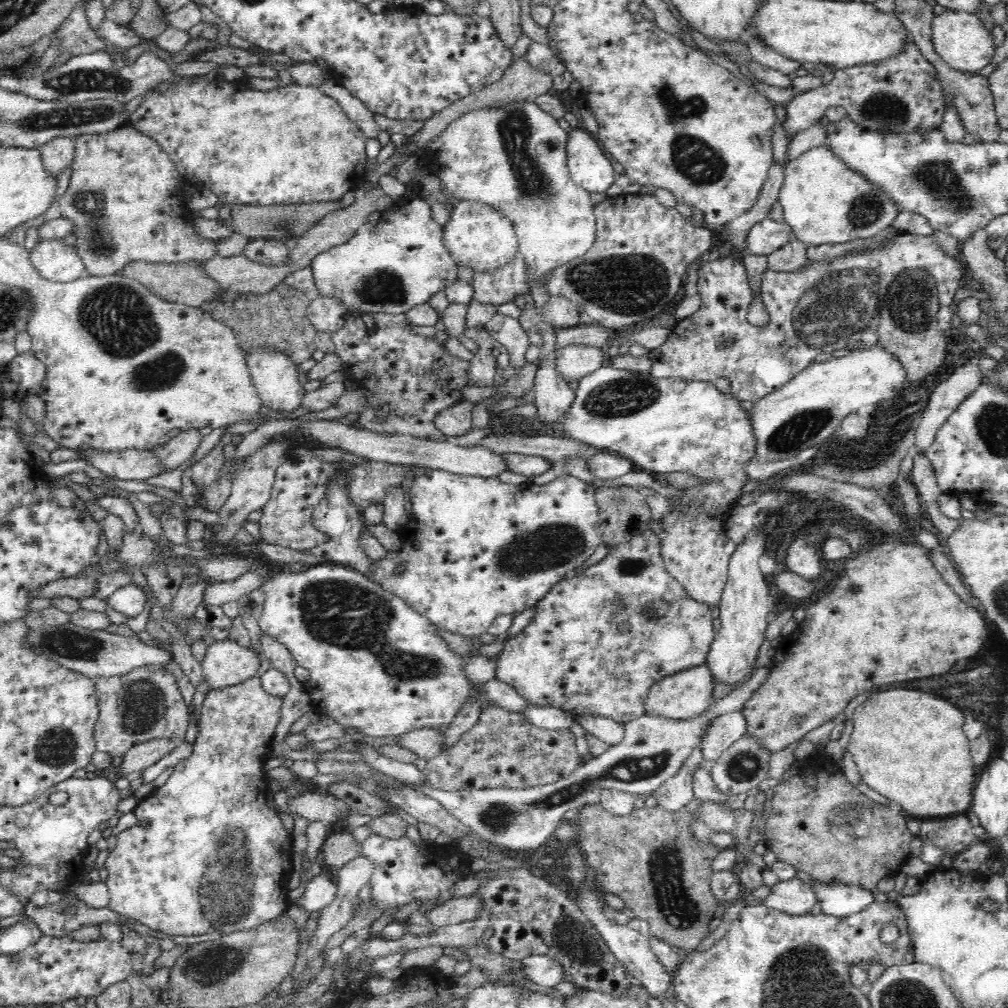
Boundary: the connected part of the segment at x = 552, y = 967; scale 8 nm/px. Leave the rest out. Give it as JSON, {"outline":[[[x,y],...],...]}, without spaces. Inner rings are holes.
{"outline":[[[532,954],[528,958],[523,958],[523,972],[527,974],[530,981],[544,988],[555,989],[555,986],[568,981],[564,965],[556,959],[542,954]]]}

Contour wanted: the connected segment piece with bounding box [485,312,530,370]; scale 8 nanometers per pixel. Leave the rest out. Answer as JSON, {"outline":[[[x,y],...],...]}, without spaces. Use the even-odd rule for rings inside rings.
{"outline":[[[496,313],[485,324],[488,333],[498,343],[502,343],[506,348],[510,358],[510,365],[520,370],[524,364],[525,352],[530,346],[528,334],[524,331],[524,327],[520,325],[519,319]]]}

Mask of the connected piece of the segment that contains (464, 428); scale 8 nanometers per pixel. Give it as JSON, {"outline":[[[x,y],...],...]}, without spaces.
{"outline":[[[463,401],[444,410],[435,420],[438,431],[446,436],[464,436],[472,431],[472,408],[477,404]]]}

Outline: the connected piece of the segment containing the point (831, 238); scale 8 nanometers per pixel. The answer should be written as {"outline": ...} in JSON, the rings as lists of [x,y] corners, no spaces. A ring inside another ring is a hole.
{"outline":[[[826,145],[810,148],[788,161],[777,201],[783,206],[785,222],[806,245],[838,244],[874,236],[892,225],[900,214],[900,203],[886,189],[863,172],[853,170]]]}

